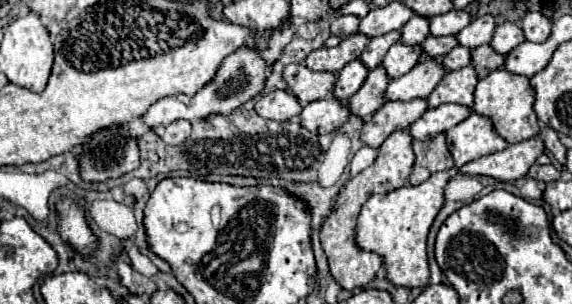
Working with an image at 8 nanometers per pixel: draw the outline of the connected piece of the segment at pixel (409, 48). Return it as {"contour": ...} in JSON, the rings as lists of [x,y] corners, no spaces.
{"contour":[[[396,43],[390,47],[390,51],[386,53],[382,65],[388,71],[390,79],[396,79],[404,73],[408,73],[422,55],[422,47],[420,45],[406,45],[406,43]]]}

